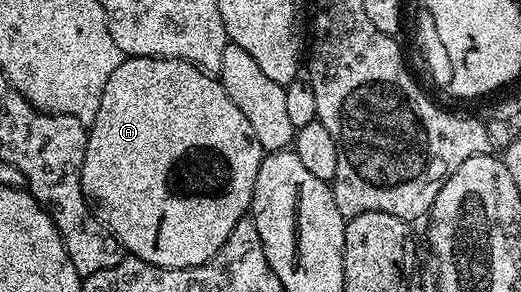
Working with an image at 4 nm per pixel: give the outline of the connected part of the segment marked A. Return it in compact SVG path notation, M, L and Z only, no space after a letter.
M124 57L118 67L114 67L114 75L106 79L106 91L102 91L102 103L98 103L98 115L94 115L94 123L87 126L88 142L86 155L80 172L80 191L83 200L98 214L104 226L120 240L121 250L131 256L142 259L154 267L181 269L206 263L226 243L230 231L251 210L254 183L258 179L258 167L266 156L258 143L258 135L254 135L254 127L250 127L250 119L242 115L238 103L230 99L223 85L211 72L199 69L182 59L173 57Z

